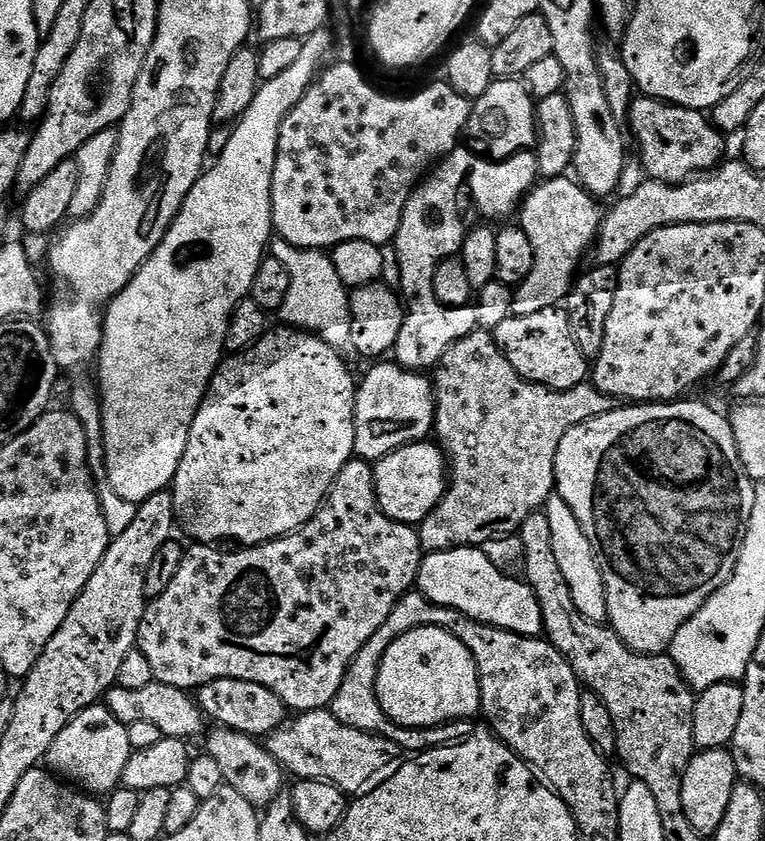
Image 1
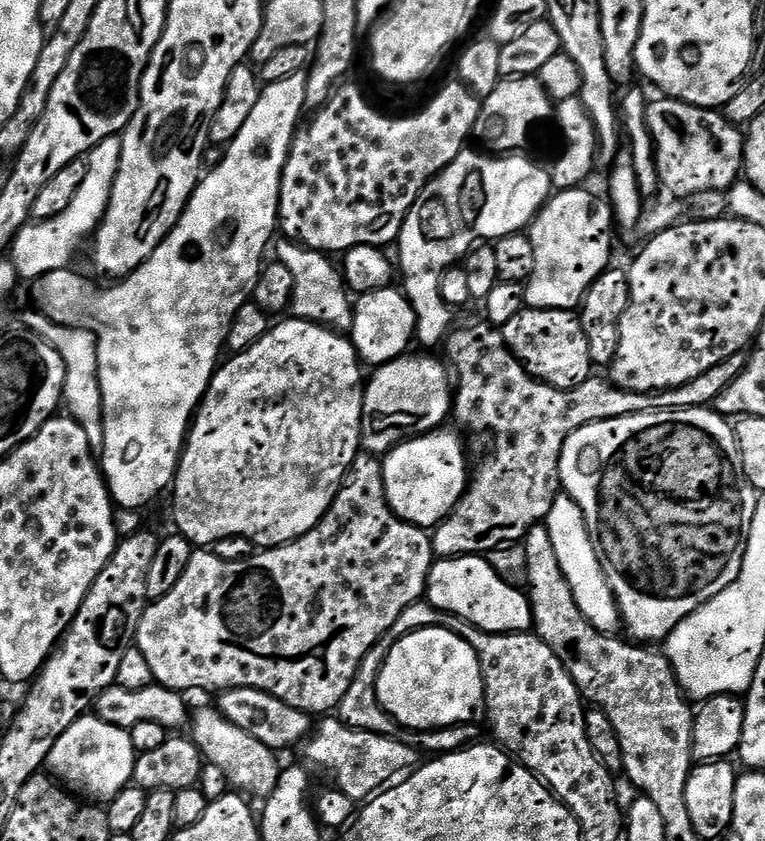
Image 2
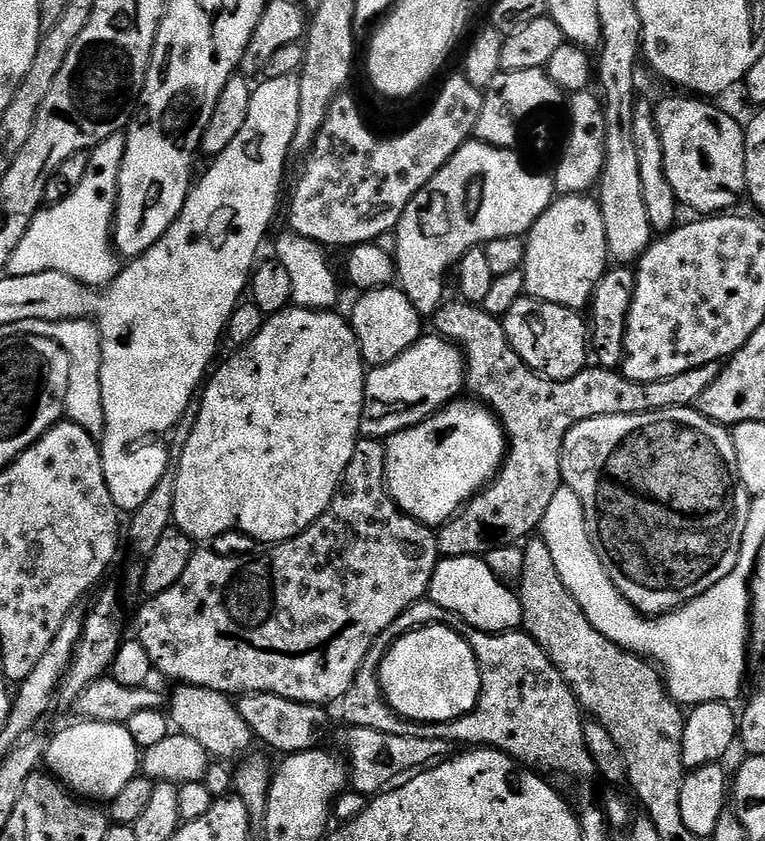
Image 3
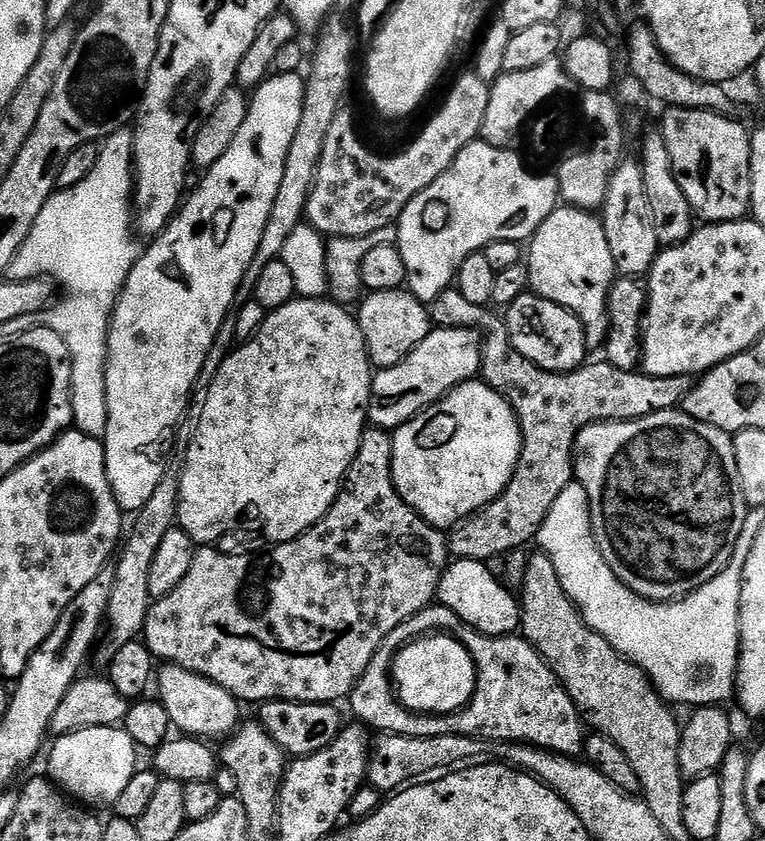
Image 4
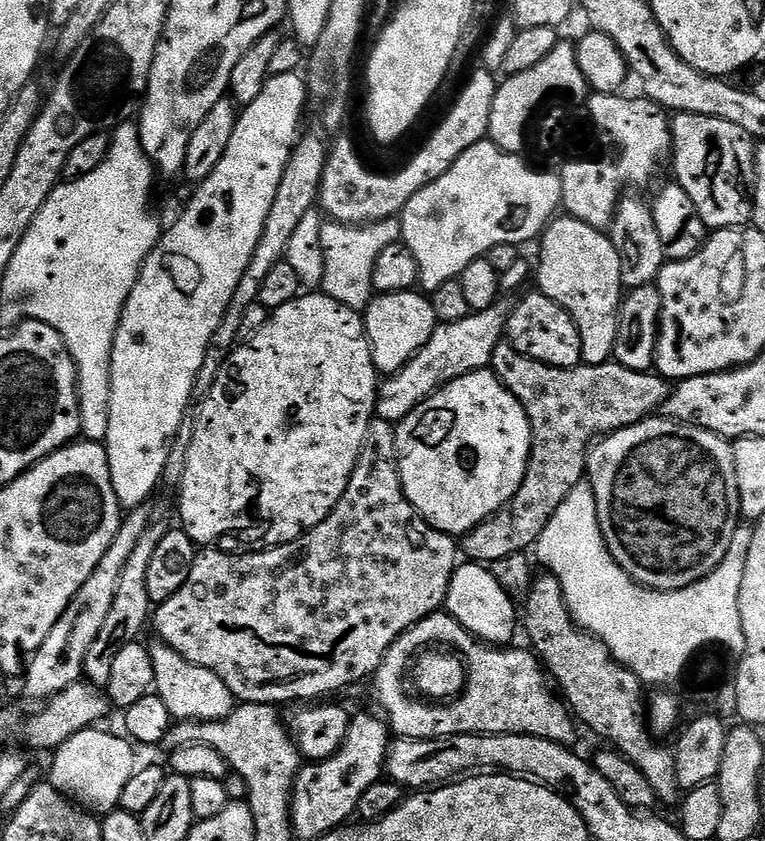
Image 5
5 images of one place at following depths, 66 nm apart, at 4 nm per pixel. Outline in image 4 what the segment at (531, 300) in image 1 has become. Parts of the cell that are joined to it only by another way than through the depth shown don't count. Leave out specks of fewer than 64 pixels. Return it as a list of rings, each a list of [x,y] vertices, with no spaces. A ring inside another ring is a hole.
[[[558,206],[527,241],[526,265],[529,272],[528,288],[537,296],[550,302],[558,302],[558,306],[576,315],[584,327],[589,349],[599,349],[608,333],[608,295],[612,289],[612,281],[618,276],[614,258],[610,254],[610,245],[606,243],[603,219],[583,208]]]

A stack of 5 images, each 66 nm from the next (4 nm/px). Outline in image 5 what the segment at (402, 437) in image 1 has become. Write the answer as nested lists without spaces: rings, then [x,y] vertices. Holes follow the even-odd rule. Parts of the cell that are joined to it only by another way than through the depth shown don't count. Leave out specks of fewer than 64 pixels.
[[[500,298],[486,310],[472,312],[469,316],[462,318],[458,322],[450,322],[449,324],[437,323],[434,334],[430,334],[430,342],[426,342],[426,346],[422,346],[422,350],[418,350],[418,354],[414,354],[414,358],[410,358],[410,362],[406,362],[406,366],[402,366],[402,370],[391,373],[391,375],[385,379],[388,381],[386,381],[385,384],[383,381],[383,383],[377,387],[375,415],[382,420],[391,420],[393,422],[402,421],[406,419],[425,398],[437,392],[442,386],[454,382],[454,378],[462,378],[471,372],[488,368],[492,363],[494,350],[505,339],[508,330],[508,316],[512,310],[513,305],[511,303],[507,304],[504,298]]]

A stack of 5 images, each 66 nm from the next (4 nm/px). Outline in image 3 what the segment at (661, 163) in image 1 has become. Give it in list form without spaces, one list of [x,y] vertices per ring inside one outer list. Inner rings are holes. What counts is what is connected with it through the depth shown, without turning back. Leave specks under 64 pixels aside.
[[[676,94],[665,100],[655,101],[654,115],[658,134],[662,138],[662,154],[664,155],[664,169],[666,178],[674,190],[677,201],[688,208],[693,208],[696,214],[724,214],[739,202],[740,196],[745,195],[746,182],[746,154],[744,153],[743,123],[739,124],[728,112],[715,108],[715,103],[704,98],[697,98],[692,94]]]

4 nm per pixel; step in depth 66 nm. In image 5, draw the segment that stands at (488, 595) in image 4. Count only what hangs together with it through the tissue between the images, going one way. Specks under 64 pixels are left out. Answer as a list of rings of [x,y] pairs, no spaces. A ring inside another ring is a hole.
[[[464,562],[457,567],[452,575],[452,581],[448,587],[448,599],[446,610],[460,623],[470,634],[474,634],[486,644],[508,646],[518,636],[518,608],[517,605],[498,586],[494,574],[485,565],[475,562]]]

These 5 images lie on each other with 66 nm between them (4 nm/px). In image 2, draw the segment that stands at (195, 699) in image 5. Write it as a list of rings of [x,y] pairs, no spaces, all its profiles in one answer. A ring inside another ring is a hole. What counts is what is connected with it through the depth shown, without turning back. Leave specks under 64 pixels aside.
[[[219,707],[200,708],[197,712],[195,709],[190,716],[190,728],[191,724],[190,738],[198,746],[201,757],[207,763],[219,766],[222,774],[226,774],[229,785],[237,793],[267,798],[274,790],[274,786],[278,786],[282,764],[276,761],[277,753],[262,742],[258,742],[254,734],[246,734],[246,730],[234,726],[234,722],[230,722],[222,715]]]

